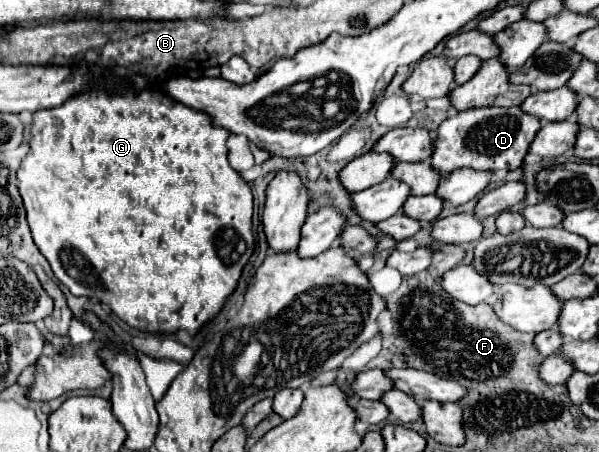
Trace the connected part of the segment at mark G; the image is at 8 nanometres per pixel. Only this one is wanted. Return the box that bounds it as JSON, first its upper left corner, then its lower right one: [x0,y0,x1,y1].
[17,80,253,336]

